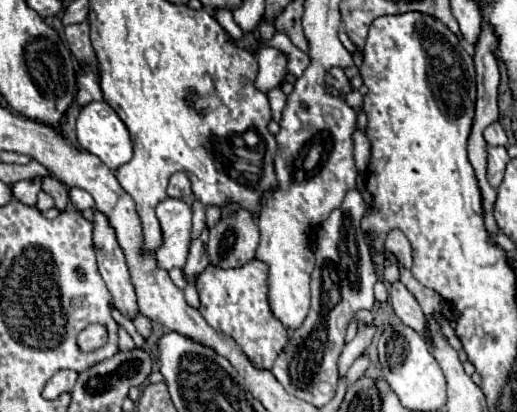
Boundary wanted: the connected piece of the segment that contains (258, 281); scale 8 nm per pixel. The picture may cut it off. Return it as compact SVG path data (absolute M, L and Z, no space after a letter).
M252 259L244 267L236 269L208 265L198 277L196 285L200 293L198 311L202 313L206 323L214 331L220 331L234 339L254 367L270 369L288 343L288 331L268 307L268 265L260 259Z

